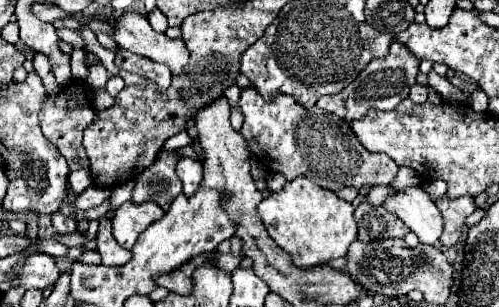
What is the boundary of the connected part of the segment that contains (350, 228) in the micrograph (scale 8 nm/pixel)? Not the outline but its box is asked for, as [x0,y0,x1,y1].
[258,177,356,267]

